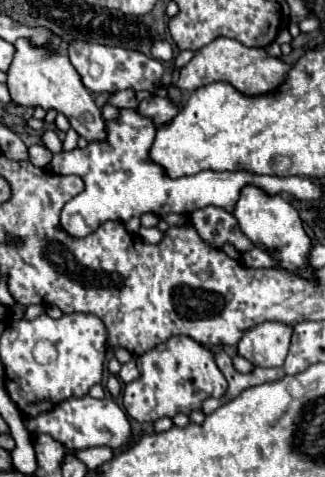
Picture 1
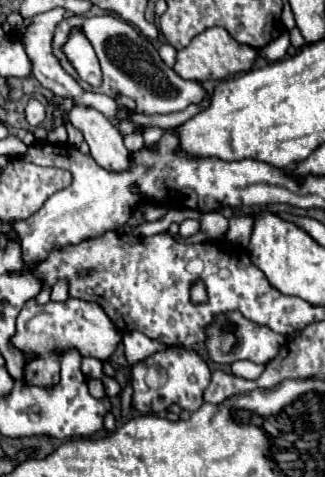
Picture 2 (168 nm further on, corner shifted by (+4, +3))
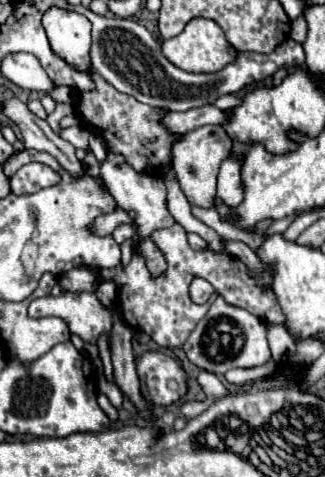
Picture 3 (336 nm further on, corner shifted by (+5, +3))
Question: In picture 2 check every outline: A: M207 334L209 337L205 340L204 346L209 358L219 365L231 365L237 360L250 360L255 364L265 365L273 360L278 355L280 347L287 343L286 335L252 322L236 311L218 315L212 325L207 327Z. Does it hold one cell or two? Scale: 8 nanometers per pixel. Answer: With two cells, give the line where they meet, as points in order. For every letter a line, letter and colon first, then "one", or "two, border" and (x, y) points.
A: one

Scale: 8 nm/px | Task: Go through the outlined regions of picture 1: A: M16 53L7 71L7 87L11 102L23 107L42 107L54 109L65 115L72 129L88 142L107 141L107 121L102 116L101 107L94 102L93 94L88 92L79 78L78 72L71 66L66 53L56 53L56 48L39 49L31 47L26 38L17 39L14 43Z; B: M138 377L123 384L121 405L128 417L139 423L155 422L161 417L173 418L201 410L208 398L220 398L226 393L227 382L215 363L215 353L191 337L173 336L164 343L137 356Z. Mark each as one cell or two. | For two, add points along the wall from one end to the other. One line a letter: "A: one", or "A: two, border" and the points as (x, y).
A: one
B: one

